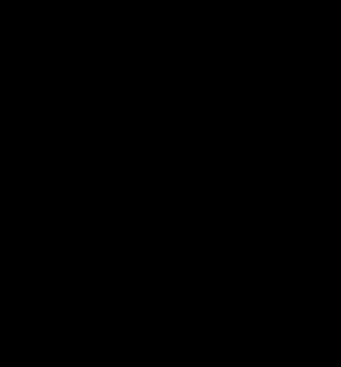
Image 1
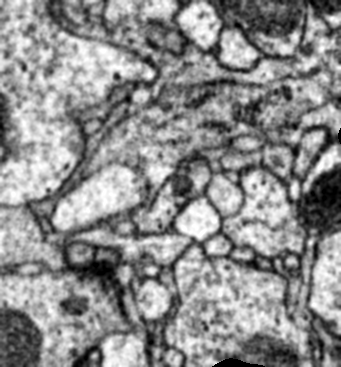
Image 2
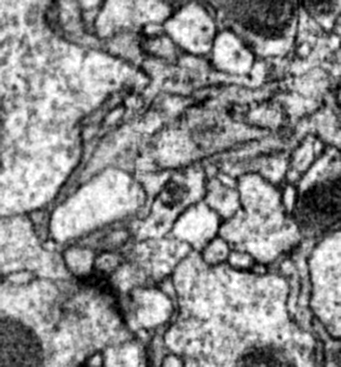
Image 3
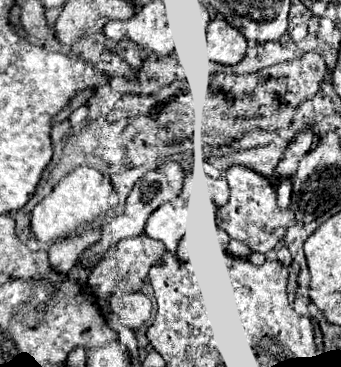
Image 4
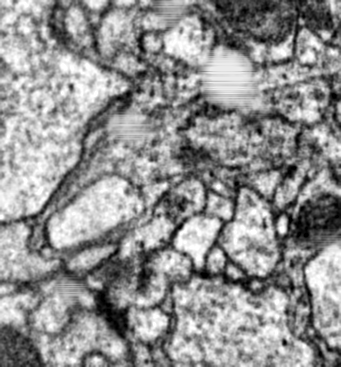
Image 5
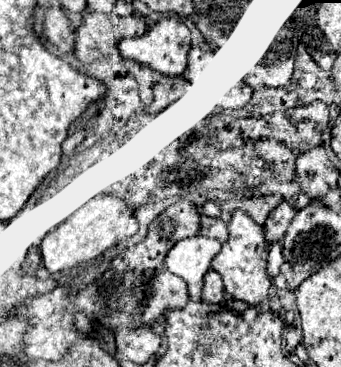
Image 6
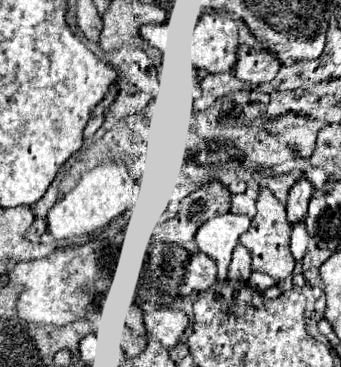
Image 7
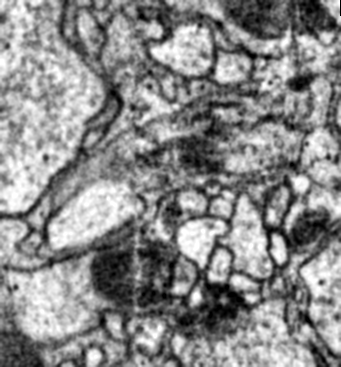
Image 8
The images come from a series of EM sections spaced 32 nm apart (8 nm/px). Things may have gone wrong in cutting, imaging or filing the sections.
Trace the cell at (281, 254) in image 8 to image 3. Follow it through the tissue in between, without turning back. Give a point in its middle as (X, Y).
(291, 192)

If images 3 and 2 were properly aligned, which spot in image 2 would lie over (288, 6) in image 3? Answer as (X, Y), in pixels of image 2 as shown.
(295, 4)

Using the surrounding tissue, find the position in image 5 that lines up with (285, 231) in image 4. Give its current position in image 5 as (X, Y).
(285, 254)

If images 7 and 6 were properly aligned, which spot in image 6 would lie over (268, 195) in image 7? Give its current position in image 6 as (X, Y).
(241, 219)

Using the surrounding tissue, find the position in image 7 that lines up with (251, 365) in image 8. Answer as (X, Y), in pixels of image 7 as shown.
(268, 362)

